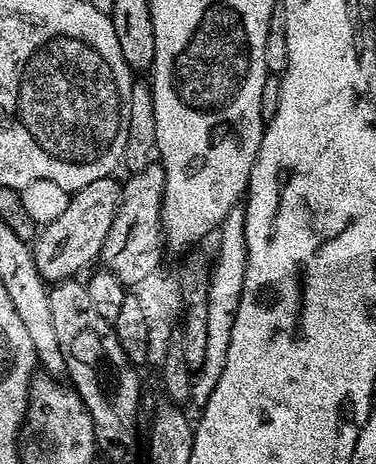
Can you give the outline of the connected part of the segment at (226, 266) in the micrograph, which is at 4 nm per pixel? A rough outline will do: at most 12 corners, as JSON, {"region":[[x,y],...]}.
{"region":[[246,211],[222,220],[208,291],[208,351],[193,374],[198,407],[228,359],[244,291]]}

